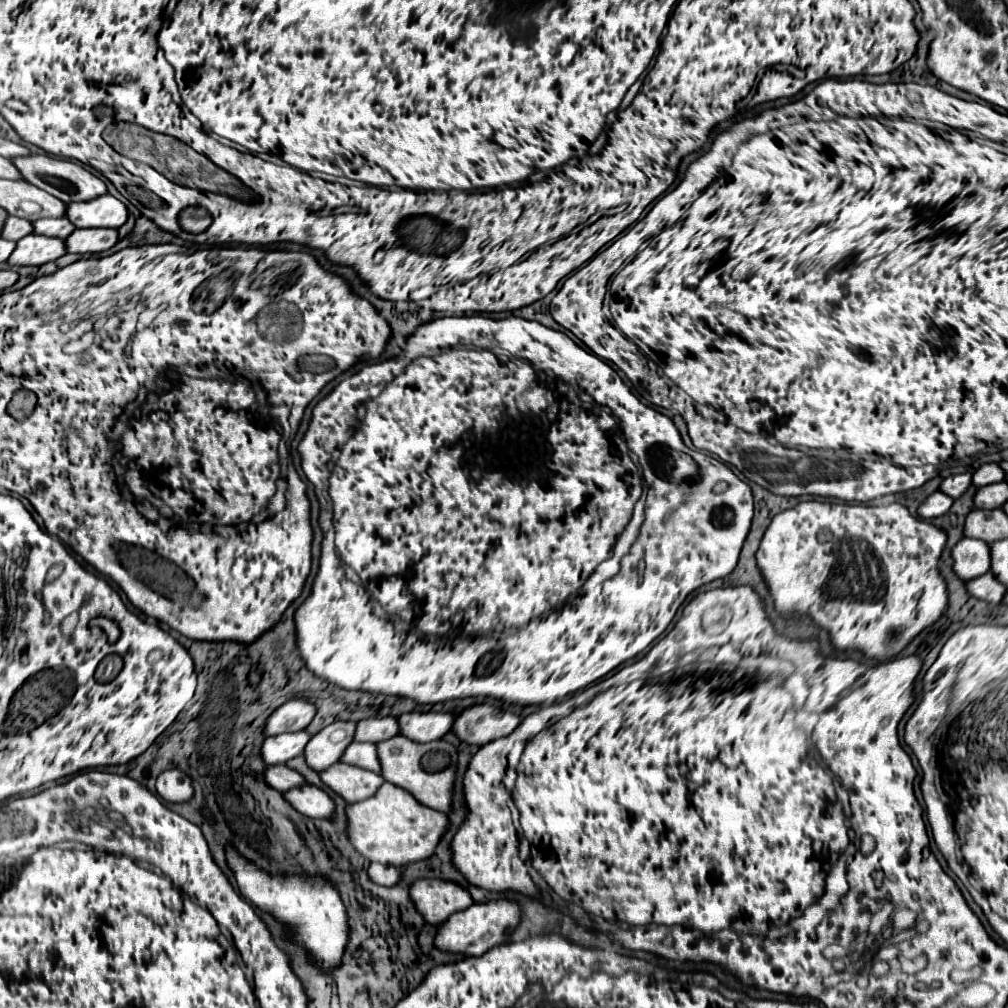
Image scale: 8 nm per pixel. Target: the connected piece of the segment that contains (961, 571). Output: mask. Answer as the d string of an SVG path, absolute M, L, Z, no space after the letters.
M964 537L954 549L954 571L960 579L976 579L990 571L990 545L982 543L980 539Z

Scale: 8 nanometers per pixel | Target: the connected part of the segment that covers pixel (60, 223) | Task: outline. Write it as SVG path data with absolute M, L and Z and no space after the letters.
M60 217L60 219L38 219L38 221L34 221L34 233L38 233L38 235L66 239L72 231L74 231L74 225L66 217Z

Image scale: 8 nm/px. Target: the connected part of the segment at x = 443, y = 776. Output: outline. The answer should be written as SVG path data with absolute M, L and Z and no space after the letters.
M396 735L388 741L376 745L378 757L382 763L382 777L406 791L410 791L422 805L432 807L436 811L450 813L454 803L454 781L456 781L456 763L458 751L452 743L440 739L432 743L416 743L406 739L404 735Z

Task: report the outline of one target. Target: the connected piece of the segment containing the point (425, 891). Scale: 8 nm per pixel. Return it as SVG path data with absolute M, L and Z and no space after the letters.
M418 879L410 887L410 897L416 903L416 909L432 925L444 923L444 919L452 913L458 913L474 903L466 887L444 879Z

